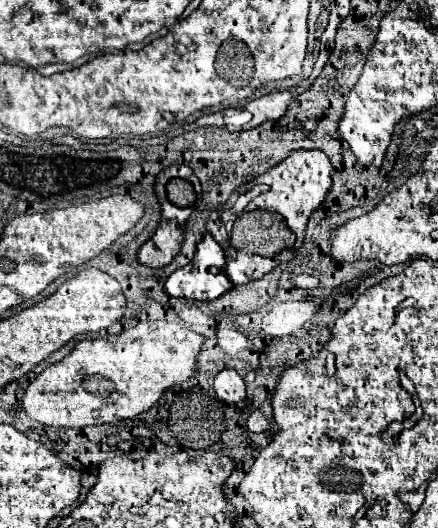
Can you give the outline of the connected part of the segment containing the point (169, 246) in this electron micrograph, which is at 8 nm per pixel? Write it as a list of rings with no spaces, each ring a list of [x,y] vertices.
[[[160,199],[160,205],[162,205],[162,217],[158,229],[138,251],[138,261],[146,267],[168,265],[180,251],[180,243],[184,241],[184,229],[180,221],[188,217],[188,213],[184,213],[184,209],[180,207],[174,207],[166,199]]]

